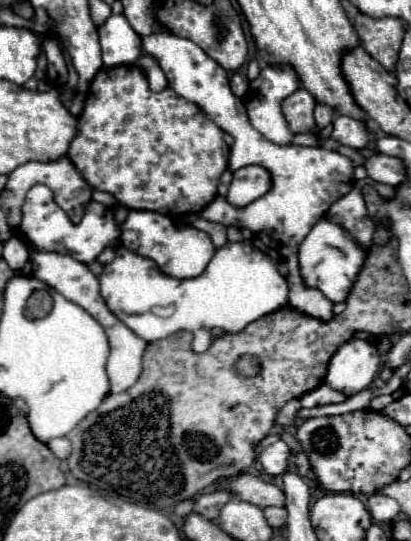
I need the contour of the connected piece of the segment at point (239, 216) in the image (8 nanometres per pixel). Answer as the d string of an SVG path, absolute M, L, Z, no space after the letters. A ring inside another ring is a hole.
M157 32L157 34L149 34L143 38L143 50L159 62L161 70L165 72L169 80L169 86L175 88L179 96L201 106L205 114L221 130L229 132L235 138L235 144L231 146L231 156L229 156L231 172L239 170L239 166L257 164L257 166L263 166L271 174L273 186L263 198L257 198L245 208L233 208L225 198L217 196L199 216L205 220L217 222L217 224L225 224L225 226L249 228L263 244L279 250L281 258L289 266L289 276L287 276L289 304L297 308L299 312L305 312L307 316L313 316L319 320L331 320L333 304L319 290L307 288L301 282L299 266L297 266L297 248L301 240L309 234L309 230L315 226L315 222L325 216L331 204L337 202L341 196L345 196L353 188L355 180L353 180L351 160L339 152L325 150L325 148L295 146L295 144L277 146L265 140L251 126L243 100L231 92L227 72L191 40L173 36L171 32Z

